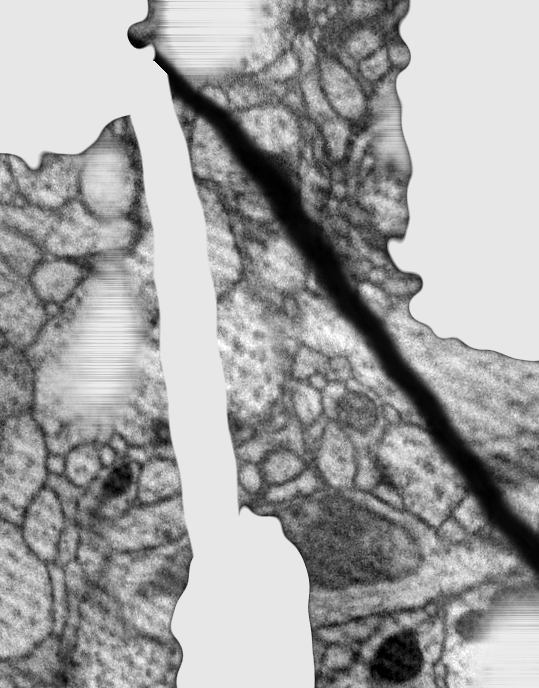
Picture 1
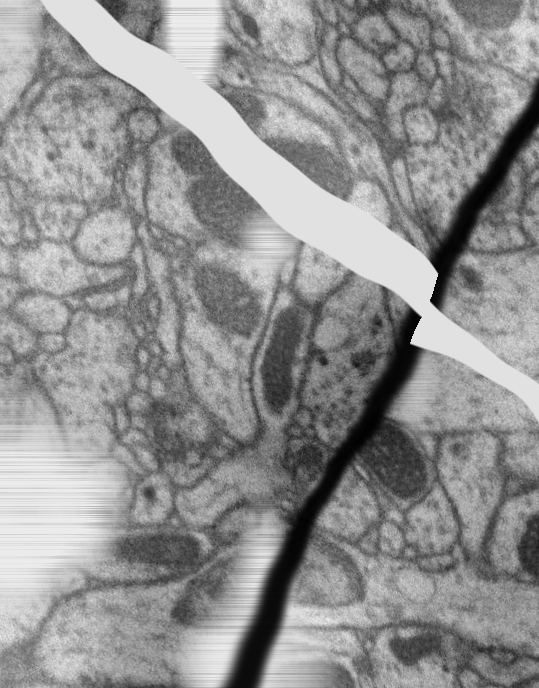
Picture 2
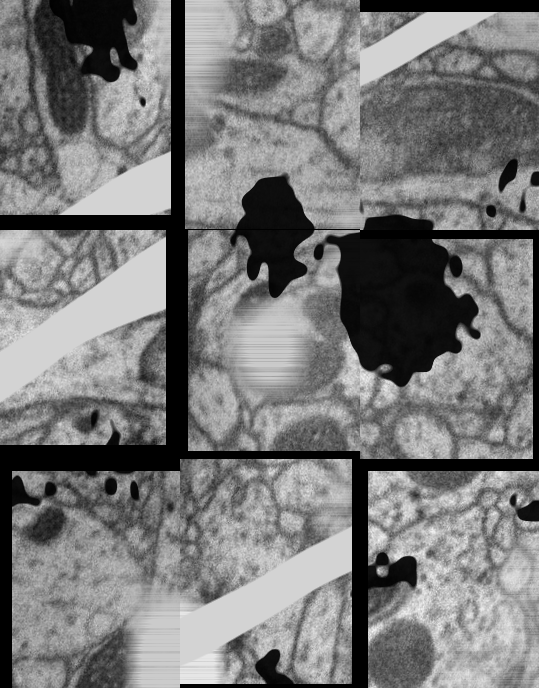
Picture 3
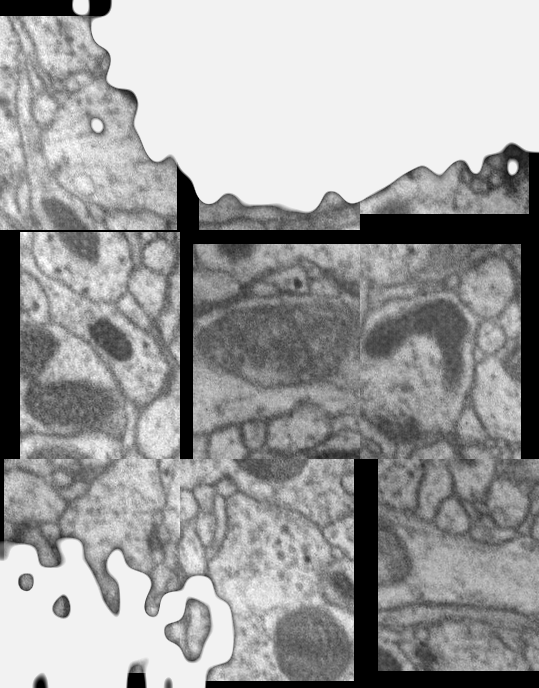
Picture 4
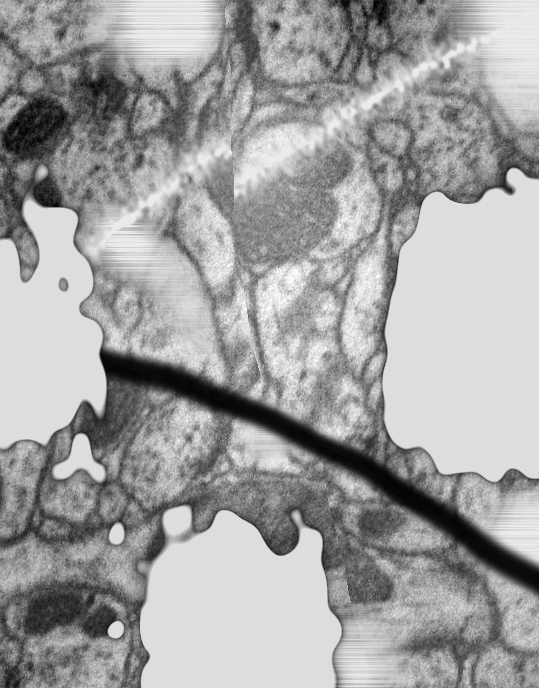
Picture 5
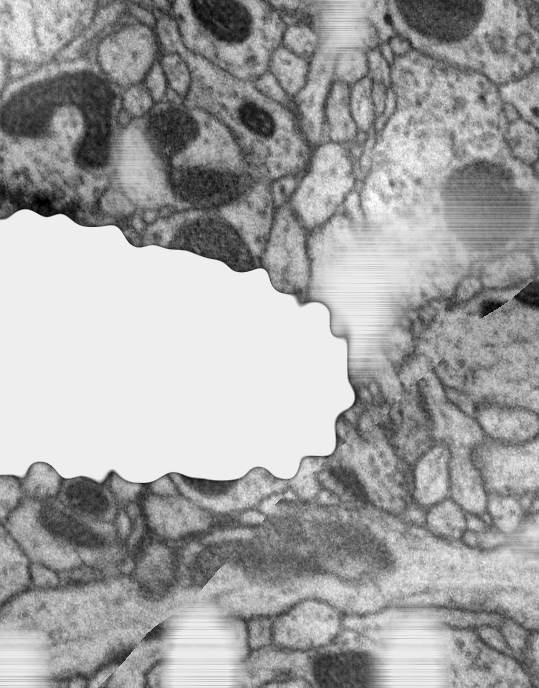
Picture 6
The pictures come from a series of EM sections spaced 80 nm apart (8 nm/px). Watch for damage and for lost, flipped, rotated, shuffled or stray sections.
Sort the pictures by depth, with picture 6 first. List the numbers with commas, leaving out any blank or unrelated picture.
6, 4, 3, 2, 5, 1

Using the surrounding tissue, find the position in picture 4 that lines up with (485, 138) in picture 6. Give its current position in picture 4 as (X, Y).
(313, 577)

